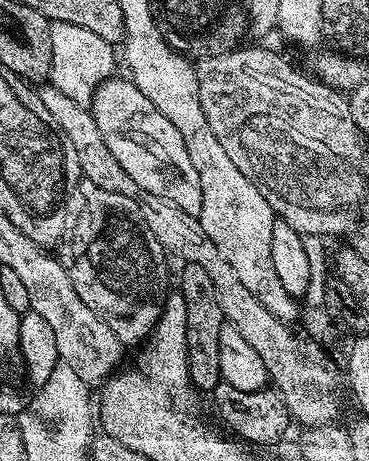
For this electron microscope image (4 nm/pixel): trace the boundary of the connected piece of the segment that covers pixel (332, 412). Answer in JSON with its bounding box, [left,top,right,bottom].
[40,83,341,427]

